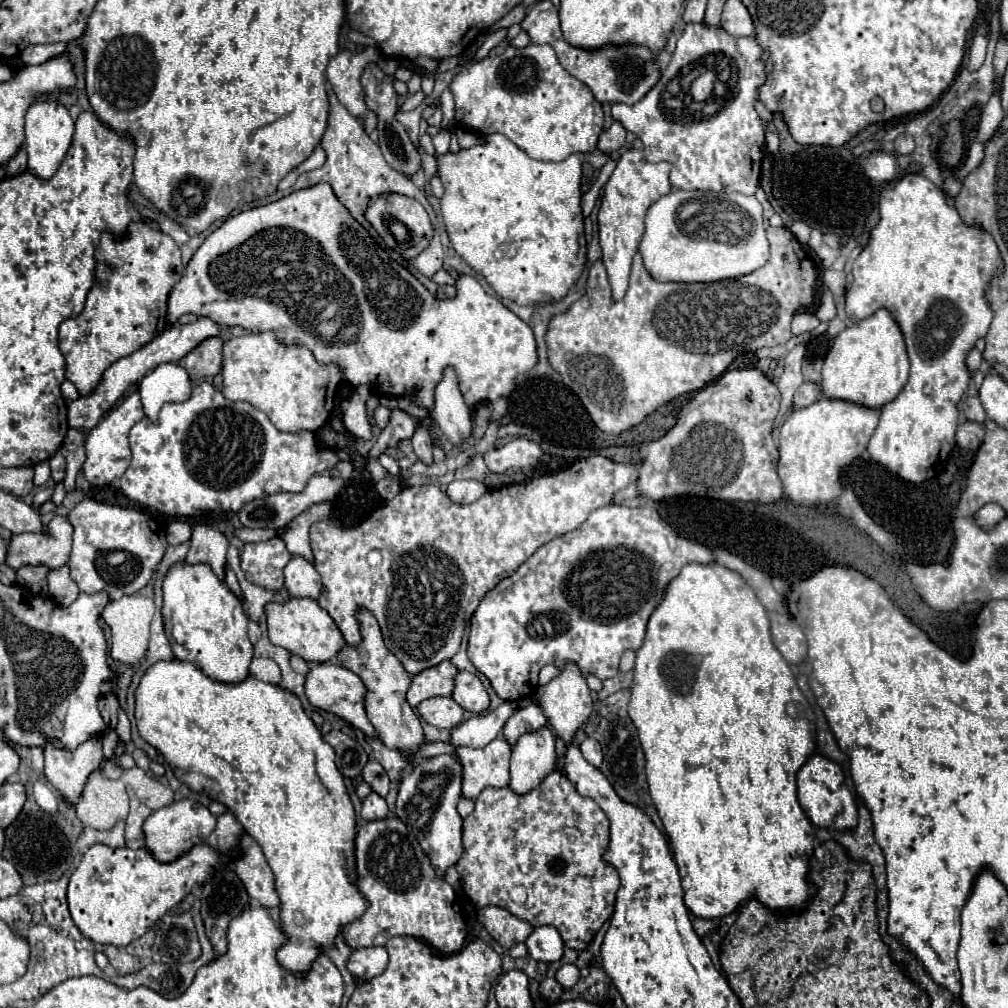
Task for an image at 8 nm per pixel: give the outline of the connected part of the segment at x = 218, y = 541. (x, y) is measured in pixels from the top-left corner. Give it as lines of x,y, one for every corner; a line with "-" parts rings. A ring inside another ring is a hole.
212,523
194,525
194,533
190,539
190,551
186,557
188,565
206,563
212,567
214,575
224,581
224,567
226,567
226,549
228,539
222,531
212,527

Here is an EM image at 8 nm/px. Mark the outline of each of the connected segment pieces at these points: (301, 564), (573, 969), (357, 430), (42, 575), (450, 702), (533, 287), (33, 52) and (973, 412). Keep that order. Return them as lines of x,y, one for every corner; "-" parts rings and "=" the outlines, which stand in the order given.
294,555
292,561
284,567
286,575
286,589
292,597
308,597
318,599
322,591
322,579
312,563
302,559
300,555
=
564,963
564,965
558,969
558,973
556,973
556,981
558,981
564,989
572,989
572,987
576,985
578,977
580,977
580,971
578,971
578,967
572,965
572,963
=
358,387
354,391
354,395
350,397
348,407
344,411
344,425
346,425
346,429
352,435
362,437
366,441
368,441
368,437
372,437
370,421
366,417
366,399
368,397
370,397
370,387
=
24,565
24,567
16,569
16,581
18,581
18,585
26,587
34,595
48,595
46,575
48,575
48,567
=
432,697
418,705
418,713
438,729
452,729
462,721
464,709
452,697
=
492,133
480,145
460,149
458,153
448,151
438,155
436,163
438,177
446,189
440,199
442,219
450,243
460,259
480,273
500,297
518,305
538,305
564,299
587,262
587,243
582,233
584,217
580,209
582,153
572,153
560,163
546,163
528,157
506,135
=
52,43
52,45
28,45
20,59
24,65
40,65
64,51
64,43
=
966,397
964,405
962,405
962,411
964,411
968,421
974,421
974,423
984,423
986,421
986,411
984,411
978,397

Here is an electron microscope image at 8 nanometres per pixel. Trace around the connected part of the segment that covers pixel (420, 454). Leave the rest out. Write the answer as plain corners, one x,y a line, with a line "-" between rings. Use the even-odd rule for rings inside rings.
418,427
414,437
412,437
412,445
414,445
414,453
416,457
424,463
424,465
432,465
434,457
432,457
432,437
430,431
424,427

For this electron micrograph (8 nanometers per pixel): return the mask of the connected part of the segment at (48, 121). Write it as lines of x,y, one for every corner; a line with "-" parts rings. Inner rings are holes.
36,101
26,113
26,153
28,153
28,171
40,179
52,179
58,171
66,151
72,143
74,121
68,109
56,101

